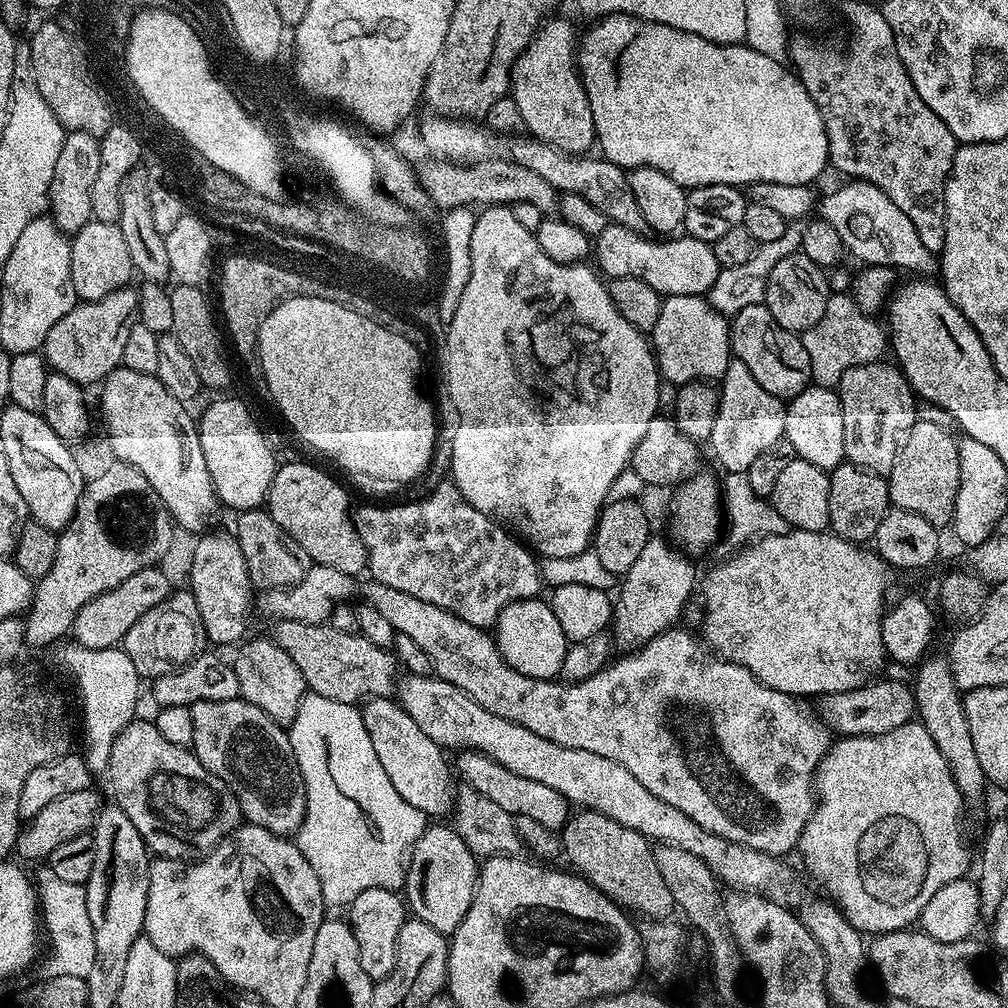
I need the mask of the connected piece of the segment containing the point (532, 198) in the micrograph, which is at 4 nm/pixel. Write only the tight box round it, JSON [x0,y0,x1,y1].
[424,158,558,214]

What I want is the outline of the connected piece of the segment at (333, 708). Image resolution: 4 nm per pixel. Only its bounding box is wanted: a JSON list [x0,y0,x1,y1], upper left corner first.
[287,694,426,906]

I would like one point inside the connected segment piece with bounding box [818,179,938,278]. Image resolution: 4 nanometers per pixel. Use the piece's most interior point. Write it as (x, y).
(873, 229)

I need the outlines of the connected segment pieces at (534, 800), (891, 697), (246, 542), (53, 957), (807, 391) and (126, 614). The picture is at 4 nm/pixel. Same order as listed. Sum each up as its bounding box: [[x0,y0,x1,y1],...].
[[454,750,570,830],[818,680,918,738],[234,507,310,589],[34,865,97,981],[784,386,846,470],[71,566,174,648]]

